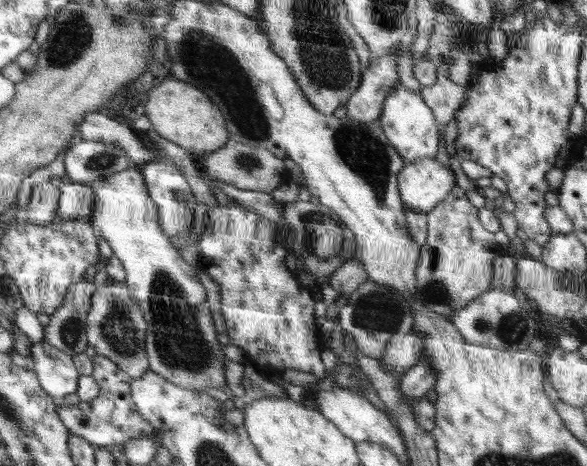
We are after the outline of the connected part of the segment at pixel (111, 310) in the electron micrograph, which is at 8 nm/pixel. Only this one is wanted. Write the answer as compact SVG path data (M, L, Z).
M108 280L105 285L96 287L86 317L85 335L97 354L108 357L121 371L137 379L148 370L144 340L146 331L147 320L143 317L143 310L124 282L110 280L109 283Z

